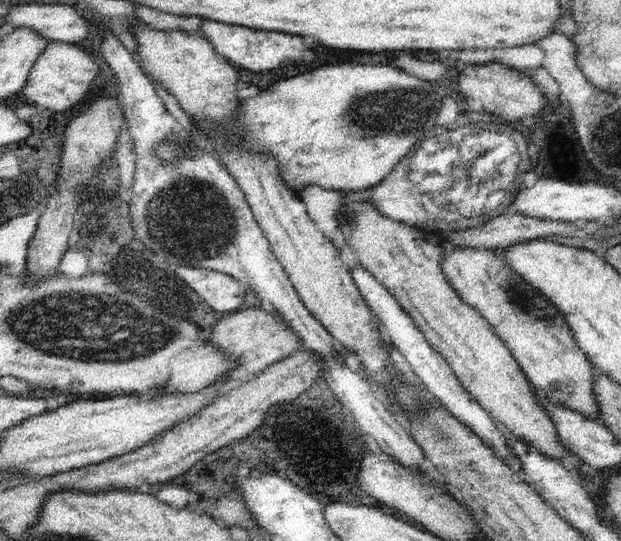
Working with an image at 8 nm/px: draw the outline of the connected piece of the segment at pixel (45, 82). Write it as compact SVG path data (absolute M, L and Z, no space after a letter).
M49 42L45 51L39 55L30 69L22 89L23 97L27 99L28 104L40 106L42 109L69 111L91 97L91 87L95 87L93 83L97 73L99 73L99 67L91 61L91 57L85 51L77 47L77 44Z

